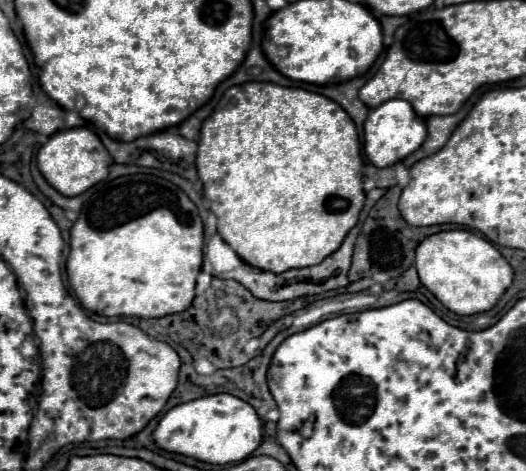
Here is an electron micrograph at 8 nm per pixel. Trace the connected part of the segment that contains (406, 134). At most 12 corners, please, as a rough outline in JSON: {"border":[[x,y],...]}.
{"border":[[404,99],[370,109],[364,153],[390,167],[426,139],[426,123]]}

